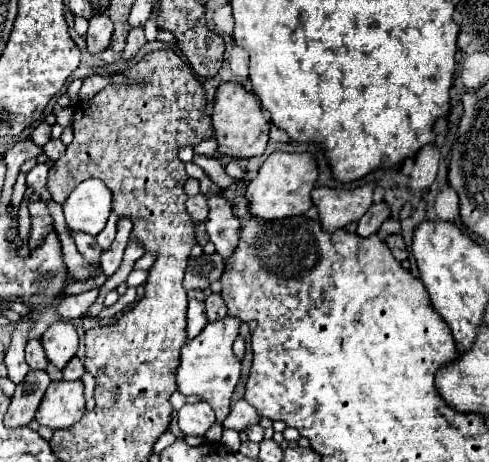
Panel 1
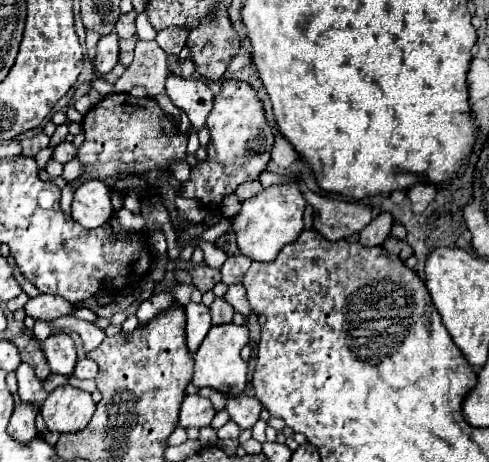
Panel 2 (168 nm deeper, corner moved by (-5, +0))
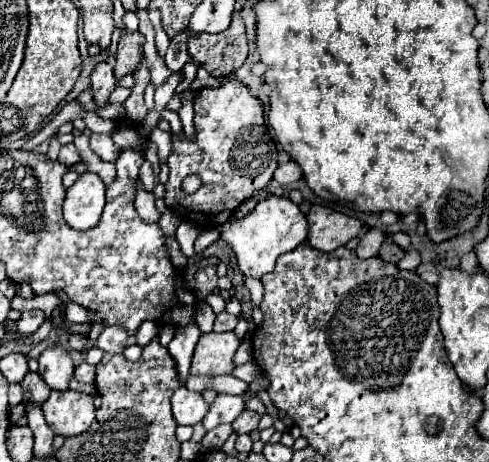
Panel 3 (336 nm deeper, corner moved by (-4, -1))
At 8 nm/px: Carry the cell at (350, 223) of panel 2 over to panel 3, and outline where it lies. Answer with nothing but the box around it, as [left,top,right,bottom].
[307,205,363,253]

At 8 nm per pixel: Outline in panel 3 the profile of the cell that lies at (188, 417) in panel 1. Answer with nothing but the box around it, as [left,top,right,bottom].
[171,385,209,425]

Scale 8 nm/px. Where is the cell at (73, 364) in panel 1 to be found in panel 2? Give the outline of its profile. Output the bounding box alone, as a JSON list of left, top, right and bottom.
[74,358,98,378]

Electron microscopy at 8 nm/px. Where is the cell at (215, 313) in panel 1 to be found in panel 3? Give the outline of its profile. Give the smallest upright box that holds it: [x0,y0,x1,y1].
[213,311,237,333]

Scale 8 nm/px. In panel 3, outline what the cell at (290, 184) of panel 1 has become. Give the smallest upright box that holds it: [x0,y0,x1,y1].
[221,195,307,279]

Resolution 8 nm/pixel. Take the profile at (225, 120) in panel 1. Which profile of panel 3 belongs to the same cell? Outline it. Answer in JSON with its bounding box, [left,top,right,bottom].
[165,79,277,227]

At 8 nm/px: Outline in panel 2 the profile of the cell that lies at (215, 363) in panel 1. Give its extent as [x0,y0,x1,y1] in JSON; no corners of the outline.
[192,324,248,396]

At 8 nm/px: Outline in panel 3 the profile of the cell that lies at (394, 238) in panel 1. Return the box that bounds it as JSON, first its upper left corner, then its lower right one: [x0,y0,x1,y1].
[379,239,405,263]

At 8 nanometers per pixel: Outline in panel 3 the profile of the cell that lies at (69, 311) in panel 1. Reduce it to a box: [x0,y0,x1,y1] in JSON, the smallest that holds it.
[17,309,45,335]

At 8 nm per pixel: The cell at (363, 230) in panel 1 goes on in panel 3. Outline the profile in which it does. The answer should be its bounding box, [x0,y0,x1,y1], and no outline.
[355,227,385,259]

